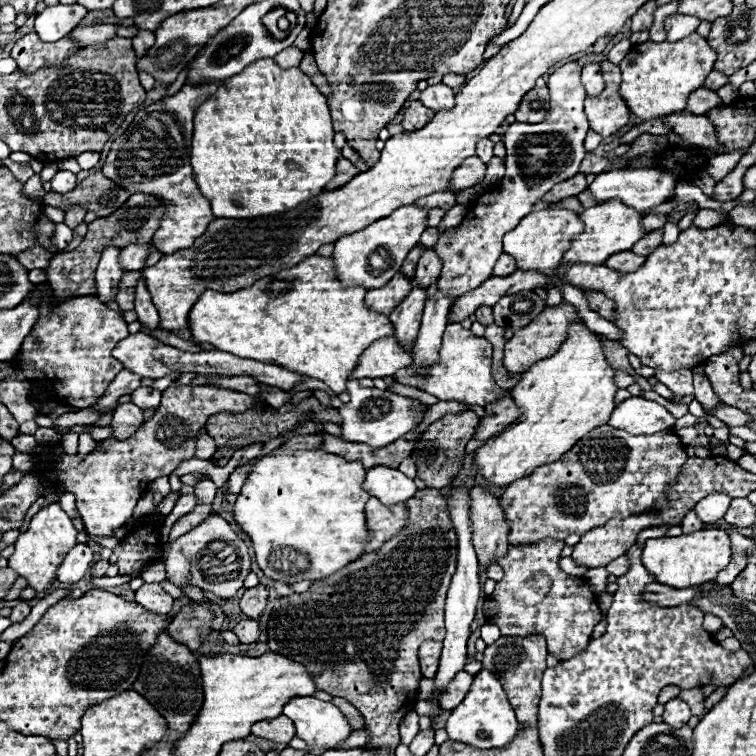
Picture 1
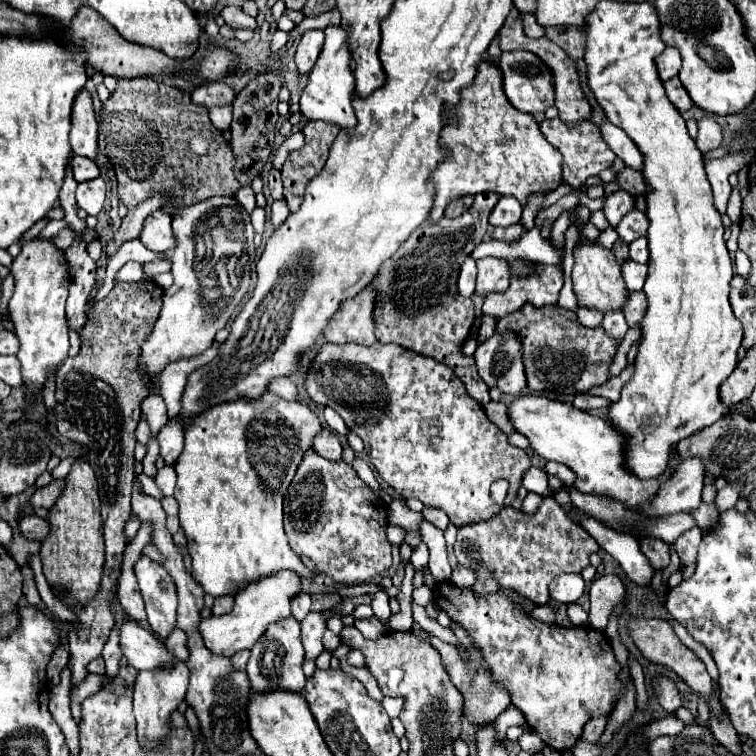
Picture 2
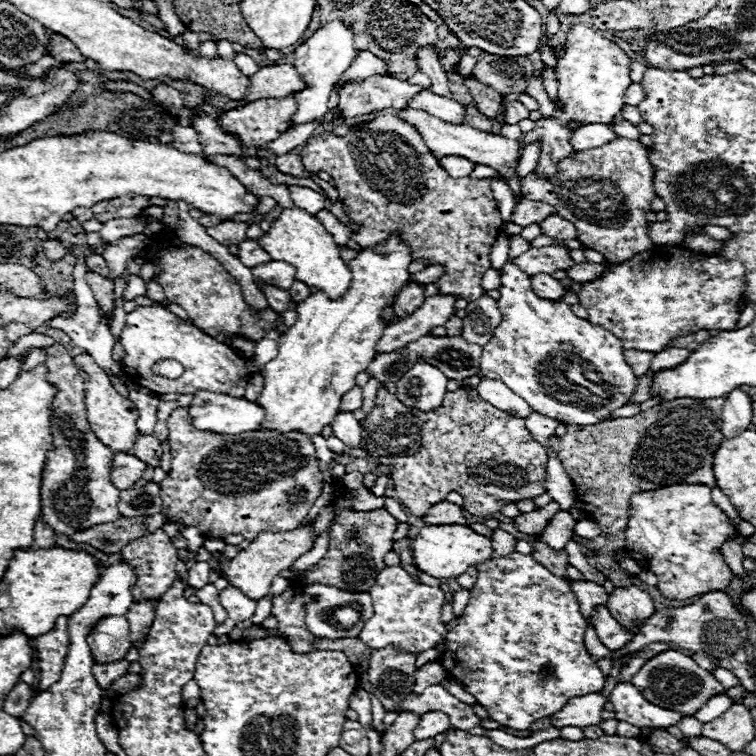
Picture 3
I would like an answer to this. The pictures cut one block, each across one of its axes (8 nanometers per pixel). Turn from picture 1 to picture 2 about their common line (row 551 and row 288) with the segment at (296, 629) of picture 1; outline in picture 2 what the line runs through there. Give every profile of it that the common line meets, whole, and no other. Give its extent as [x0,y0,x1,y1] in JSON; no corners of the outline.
[372,192,500,406]

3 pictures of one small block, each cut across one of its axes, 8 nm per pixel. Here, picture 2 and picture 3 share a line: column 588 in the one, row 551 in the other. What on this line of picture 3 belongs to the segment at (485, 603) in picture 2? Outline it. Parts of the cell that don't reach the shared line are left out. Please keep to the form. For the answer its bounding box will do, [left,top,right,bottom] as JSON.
[626,484,734,598]

